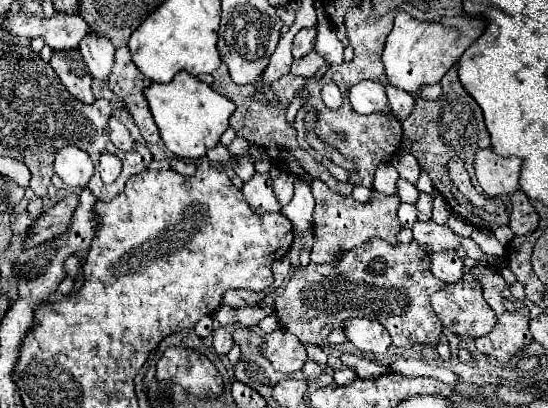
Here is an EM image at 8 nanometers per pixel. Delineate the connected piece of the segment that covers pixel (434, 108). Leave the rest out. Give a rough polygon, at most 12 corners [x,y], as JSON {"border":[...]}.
{"border":[[456,67],[440,81],[442,97],[416,99],[404,137],[456,135],[454,155],[472,163],[490,147],[482,109]]}

